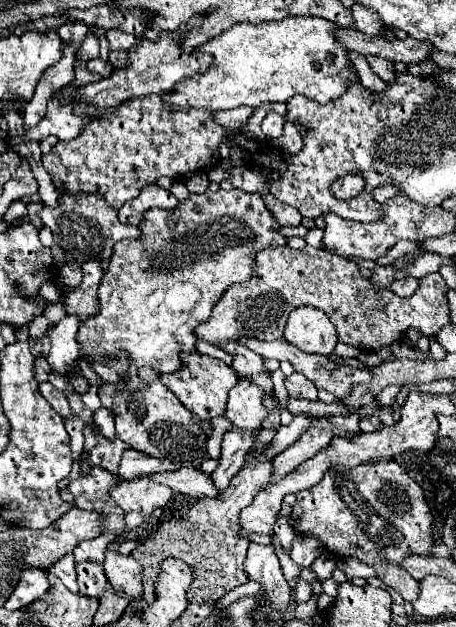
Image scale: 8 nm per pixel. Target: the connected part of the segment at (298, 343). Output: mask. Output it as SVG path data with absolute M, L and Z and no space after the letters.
M298 307L290 313L284 339L304 353L330 355L338 343L330 319L314 307Z

